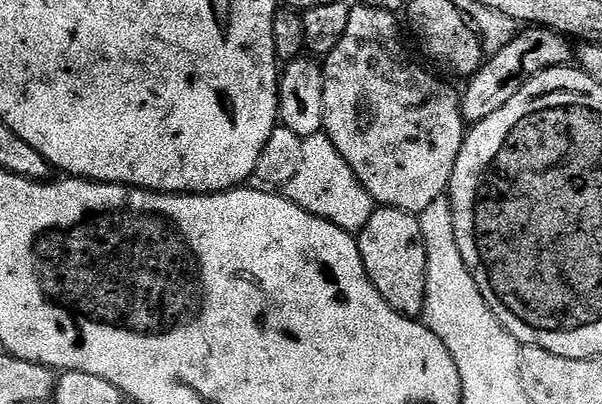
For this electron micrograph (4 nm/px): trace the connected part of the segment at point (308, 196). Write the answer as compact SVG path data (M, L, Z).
M325 132L303 139L302 164L282 193L311 215L320 216L344 231L358 233L375 214L376 203L358 181L349 163L338 153Z

